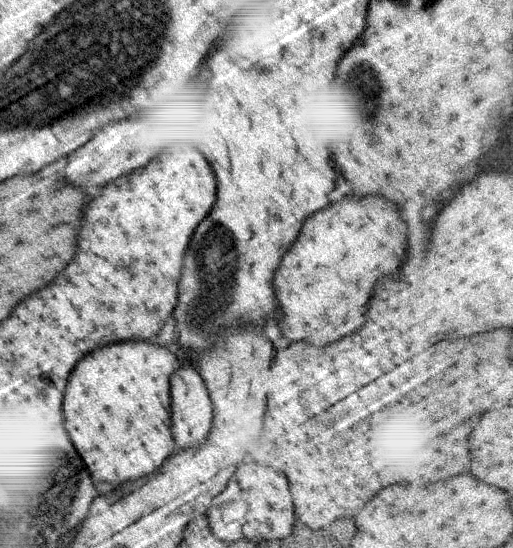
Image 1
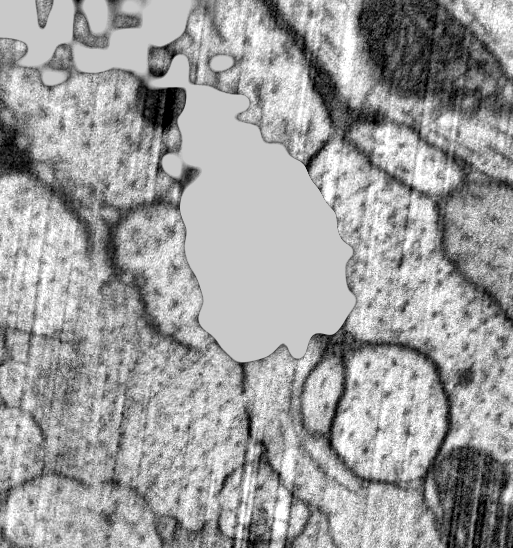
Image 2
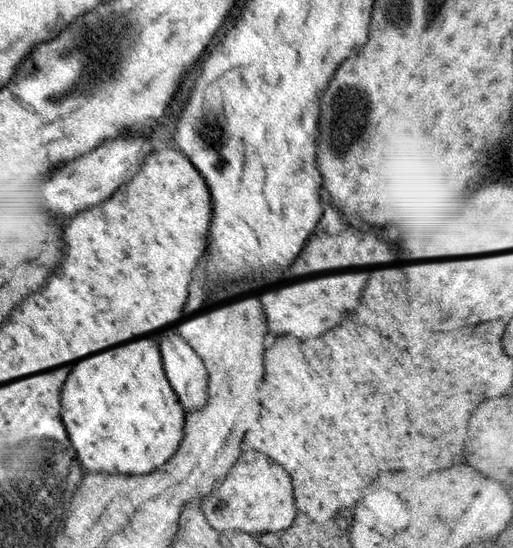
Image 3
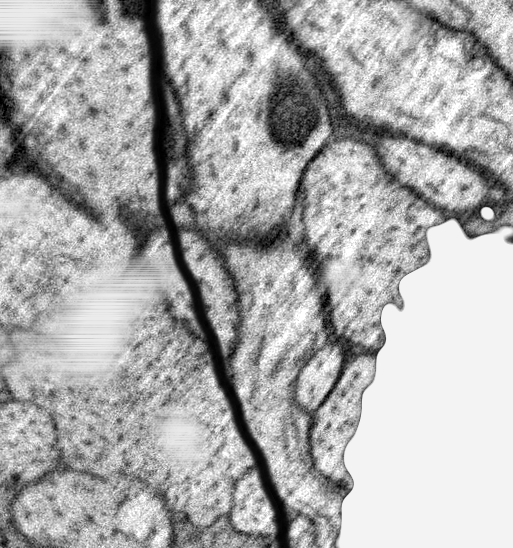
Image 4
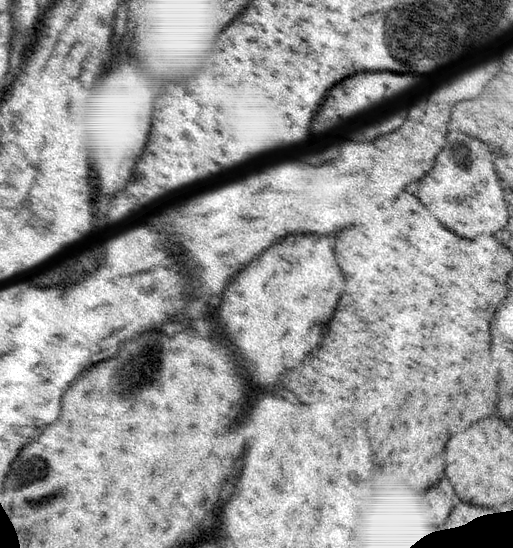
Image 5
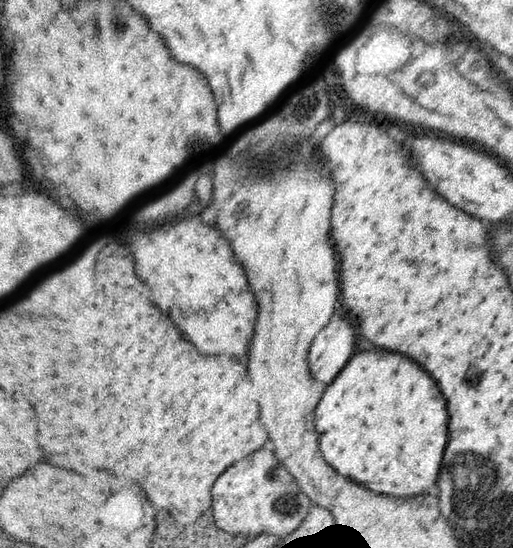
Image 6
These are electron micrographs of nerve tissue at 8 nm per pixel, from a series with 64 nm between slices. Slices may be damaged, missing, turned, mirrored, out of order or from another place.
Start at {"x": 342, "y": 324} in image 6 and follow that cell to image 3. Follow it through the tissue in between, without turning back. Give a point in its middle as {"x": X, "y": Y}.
{"x": 184, "y": 377}

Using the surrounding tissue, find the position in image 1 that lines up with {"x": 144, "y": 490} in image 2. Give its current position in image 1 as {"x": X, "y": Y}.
{"x": 368, "y": 490}

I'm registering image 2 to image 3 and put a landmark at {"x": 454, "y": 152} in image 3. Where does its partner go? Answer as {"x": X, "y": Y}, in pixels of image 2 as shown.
{"x": 61, "y": 142}

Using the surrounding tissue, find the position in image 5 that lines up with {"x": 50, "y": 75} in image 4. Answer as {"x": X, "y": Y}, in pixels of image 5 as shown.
{"x": 122, "y": 526}

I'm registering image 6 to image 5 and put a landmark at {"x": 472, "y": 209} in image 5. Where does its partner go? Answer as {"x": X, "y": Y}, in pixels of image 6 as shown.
{"x": 236, "y": 500}

